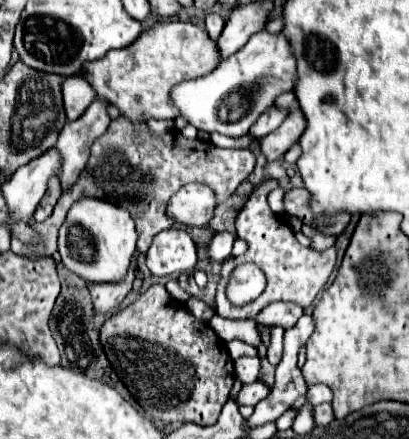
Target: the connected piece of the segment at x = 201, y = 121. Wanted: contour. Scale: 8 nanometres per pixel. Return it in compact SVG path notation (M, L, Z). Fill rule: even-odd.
M257 32L249 38L249 42L233 56L223 60L213 72L185 80L173 86L169 98L179 112L179 118L187 120L191 126L203 132L219 132L225 136L245 136L249 126L265 112L265 108L273 106L275 98L281 92L293 90L295 82L295 58L289 50L289 42L285 42L283 34L269 34ZM235 94L237 98L237 112L227 108L225 98ZM219 102L221 102L221 120L219 120Z

